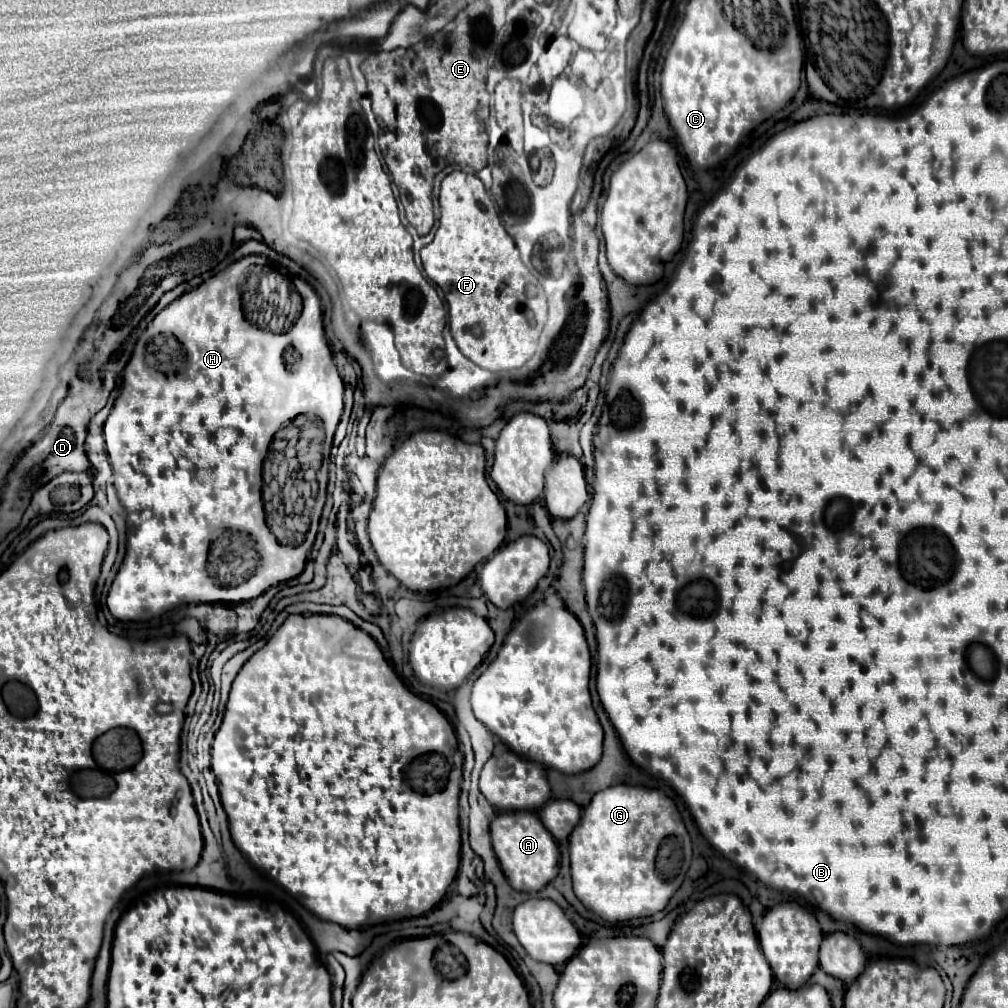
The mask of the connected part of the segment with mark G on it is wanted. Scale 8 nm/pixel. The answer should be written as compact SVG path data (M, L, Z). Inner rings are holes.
M615 785L593 795L569 837L569 853L577 899L601 919L615 923L665 909L687 875L691 839L675 803L663 791Z

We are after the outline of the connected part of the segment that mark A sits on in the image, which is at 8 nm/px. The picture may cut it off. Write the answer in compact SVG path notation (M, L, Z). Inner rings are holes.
M511 811L499 813L490 825L493 851L499 859L499 865L517 891L539 891L549 881L555 879L559 871L559 848L553 835L541 825L539 817L529 811Z

